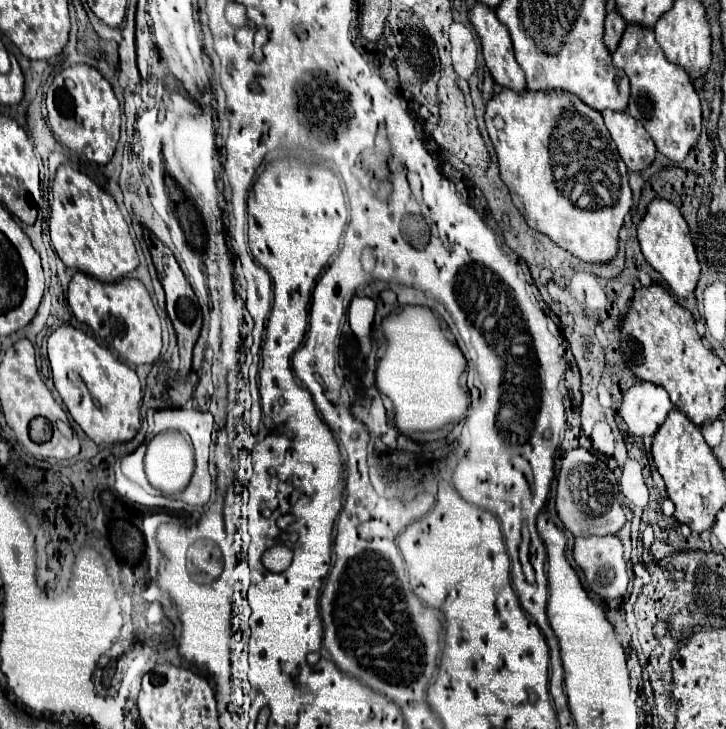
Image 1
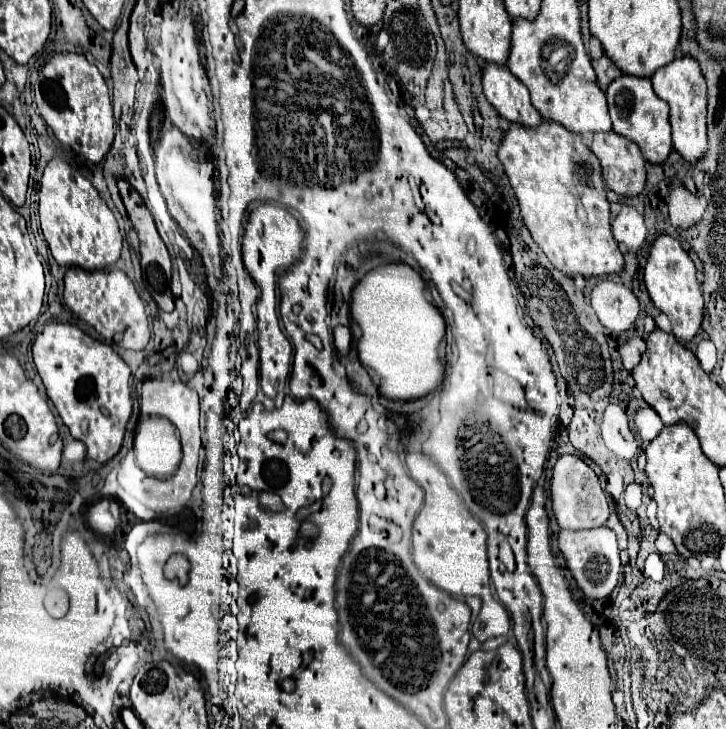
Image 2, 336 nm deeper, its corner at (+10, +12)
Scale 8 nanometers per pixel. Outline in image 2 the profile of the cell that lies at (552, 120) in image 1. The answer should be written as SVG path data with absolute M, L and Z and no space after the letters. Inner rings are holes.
M542 122L536 130L522 128L520 124L510 124L498 150L498 158L504 164L506 176L518 198L520 214L530 230L534 242L542 248L554 268L564 272L564 276L604 276L620 274L624 268L624 256L618 250L616 240L610 230L610 202L606 200L606 186L602 178L602 168L590 148L584 146L578 134L568 132L556 122Z

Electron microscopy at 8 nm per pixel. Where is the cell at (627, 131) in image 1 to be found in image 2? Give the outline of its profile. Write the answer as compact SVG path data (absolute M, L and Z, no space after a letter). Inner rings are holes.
M598 132L590 150L602 166L604 182L620 196L638 196L646 184L646 160L640 148L616 132Z

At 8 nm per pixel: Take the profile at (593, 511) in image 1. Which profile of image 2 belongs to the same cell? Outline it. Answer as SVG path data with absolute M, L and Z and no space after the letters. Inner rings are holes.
M564 454L558 458L550 482L552 492L552 510L560 524L560 528L570 530L584 530L584 528L596 528L604 526L608 520L608 502L600 488L596 472L578 456Z

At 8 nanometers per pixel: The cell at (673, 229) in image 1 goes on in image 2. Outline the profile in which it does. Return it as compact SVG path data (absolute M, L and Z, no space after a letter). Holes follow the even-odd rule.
M660 236L650 250L648 264L644 270L644 284L654 306L664 312L672 322L672 334L678 342L690 342L696 338L704 318L704 298L696 280L696 268L690 256L682 250L680 242L672 236Z

